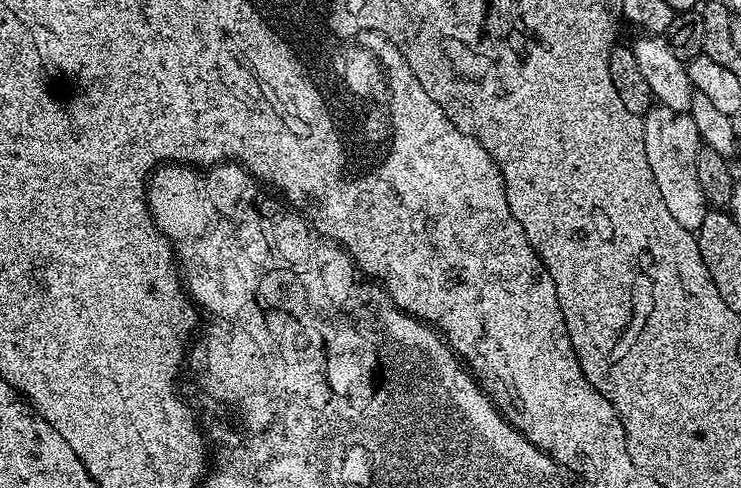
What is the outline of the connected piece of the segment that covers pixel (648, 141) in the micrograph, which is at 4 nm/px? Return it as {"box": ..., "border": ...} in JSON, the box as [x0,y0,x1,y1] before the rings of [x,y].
{"box":[642,106,710,230],"border":[[[652,106],[648,113],[643,113],[642,119],[646,162],[650,162],[650,170],[654,170],[654,182],[658,182],[658,194],[662,194],[666,210],[670,210],[670,215],[674,222],[678,222],[678,226],[689,230],[700,228],[710,205],[702,194],[702,186],[698,186],[696,159],[702,145],[698,126],[694,126],[694,118],[688,112]]]}

